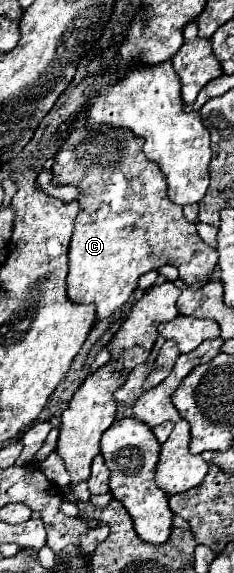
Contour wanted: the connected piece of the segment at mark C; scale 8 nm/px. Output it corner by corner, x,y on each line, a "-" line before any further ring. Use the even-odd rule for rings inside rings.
98,125
92,129
78,127
70,133
54,157
54,183
74,185
82,191
78,197
80,211
74,219
74,233
68,251
66,293
74,303
94,305
96,323
112,317
112,313
128,301
138,285
140,275
156,271
168,263
180,271
180,279
190,287
204,283
218,261
216,249
198,237
196,225
186,221
182,207
174,205
166,197
166,177
162,177
162,171
158,165
154,165
154,161
146,161
142,145
144,141
130,131
114,129
108,125

